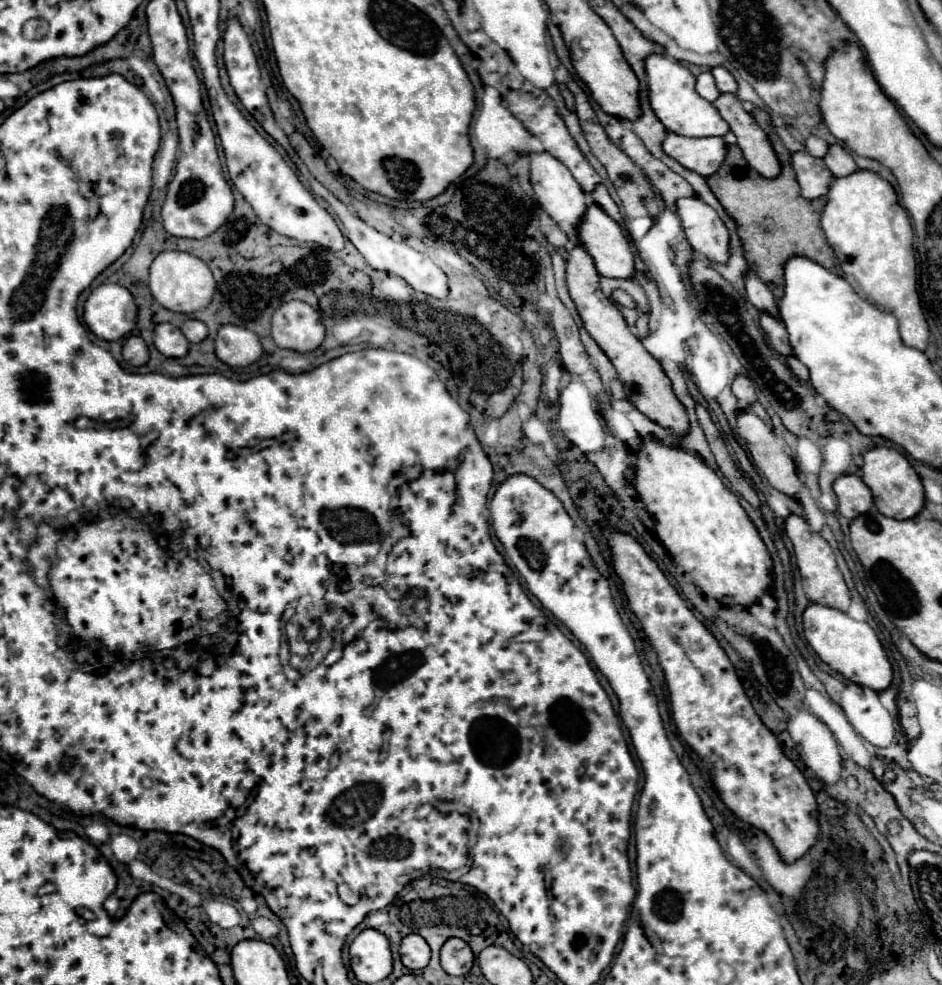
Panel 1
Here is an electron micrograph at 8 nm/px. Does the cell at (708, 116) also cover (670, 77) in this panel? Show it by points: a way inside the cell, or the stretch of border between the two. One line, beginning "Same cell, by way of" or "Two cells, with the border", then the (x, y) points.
Same cell, by way of (705, 116)

